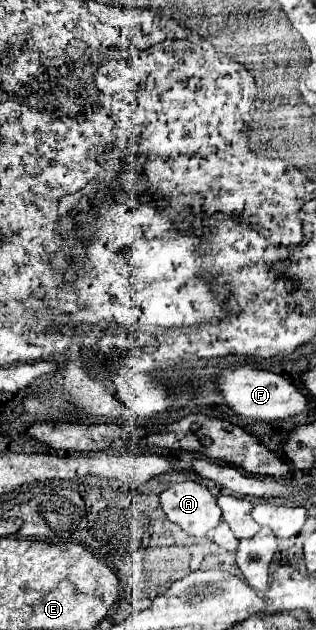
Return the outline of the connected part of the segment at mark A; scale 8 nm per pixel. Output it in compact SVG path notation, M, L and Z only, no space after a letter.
M191 480L171 484L159 498L167 518L181 526L189 536L209 536L209 532L221 522L217 498L203 484Z

